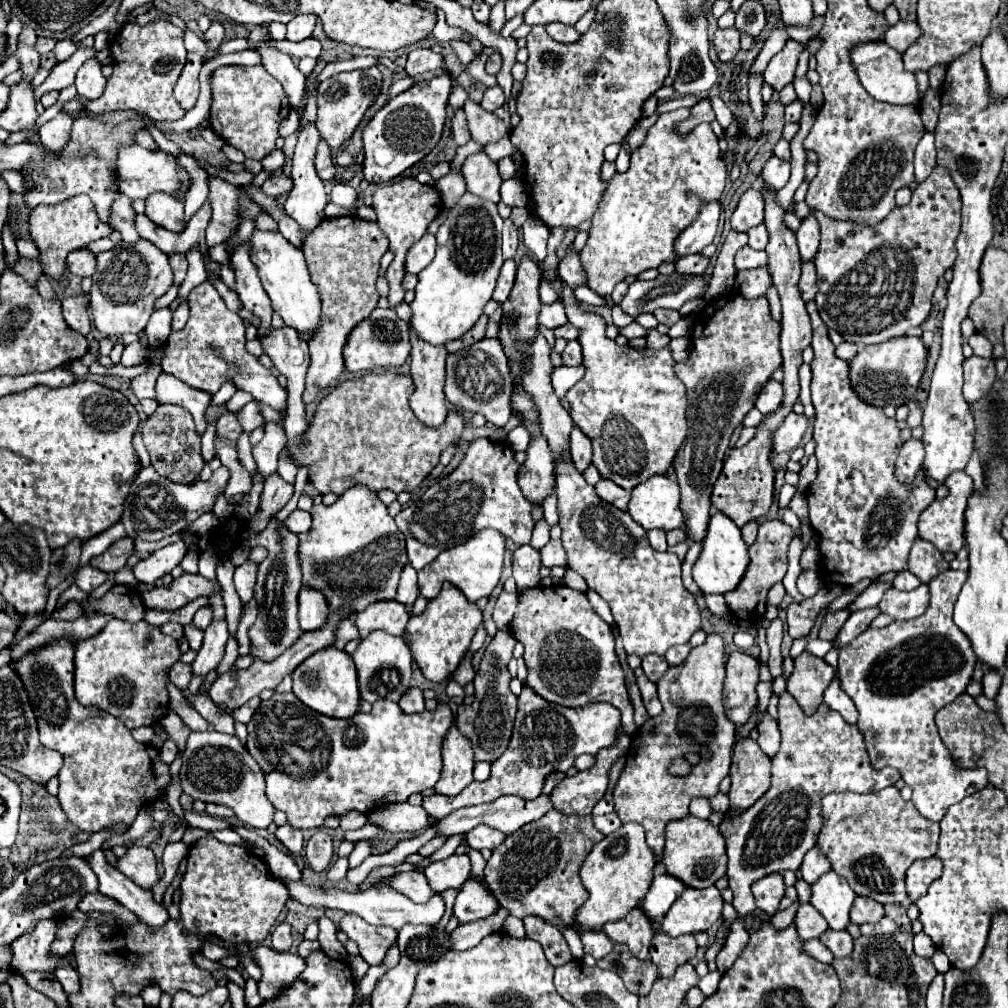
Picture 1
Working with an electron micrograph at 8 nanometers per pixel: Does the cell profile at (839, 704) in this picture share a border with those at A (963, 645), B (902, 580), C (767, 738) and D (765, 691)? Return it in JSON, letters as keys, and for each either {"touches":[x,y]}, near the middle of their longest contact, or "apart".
{"A":{"touches":[849,697]},"B":"apart","C":"apart","D":"apart"}

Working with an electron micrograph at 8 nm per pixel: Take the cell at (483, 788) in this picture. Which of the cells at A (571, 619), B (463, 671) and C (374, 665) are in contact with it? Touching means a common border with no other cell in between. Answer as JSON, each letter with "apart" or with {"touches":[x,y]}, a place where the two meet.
{"A":{"touches":[575,707]},"B":"apart","C":"apart"}

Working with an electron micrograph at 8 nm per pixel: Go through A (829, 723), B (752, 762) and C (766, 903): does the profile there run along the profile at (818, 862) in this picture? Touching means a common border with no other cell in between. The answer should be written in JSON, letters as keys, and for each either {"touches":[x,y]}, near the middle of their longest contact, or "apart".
{"A":{"touches":[804,855]},"B":"apart","C":"apart"}

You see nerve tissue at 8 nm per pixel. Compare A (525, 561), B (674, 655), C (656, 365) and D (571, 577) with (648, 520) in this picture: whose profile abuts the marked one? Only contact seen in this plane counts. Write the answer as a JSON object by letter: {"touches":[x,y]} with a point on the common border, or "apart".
{"A":"apart","B":"apart","C":{"touches":[646,479]},"D":"apart"}

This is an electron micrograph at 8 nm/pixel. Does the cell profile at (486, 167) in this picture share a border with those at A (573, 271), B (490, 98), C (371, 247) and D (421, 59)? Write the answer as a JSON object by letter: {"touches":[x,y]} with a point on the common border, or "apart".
{"A":"apart","B":"apart","C":"apart","D":"apart"}

